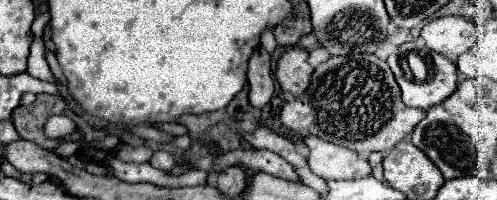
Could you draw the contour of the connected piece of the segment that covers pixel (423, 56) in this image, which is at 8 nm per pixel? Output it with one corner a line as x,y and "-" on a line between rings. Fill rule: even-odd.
418,40
398,46
398,50
394,54
390,54
386,62
388,62
390,70
394,72
394,78
396,78
398,86
402,88
402,102
406,106
428,110
436,104
442,104
458,86
456,64
450,58
446,58
446,56
434,52
434,50
428,50

